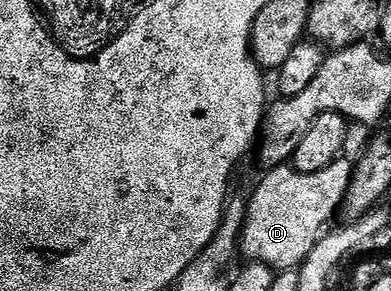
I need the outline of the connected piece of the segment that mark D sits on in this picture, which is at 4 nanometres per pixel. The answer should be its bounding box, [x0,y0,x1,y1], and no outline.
[241,155,353,271]

